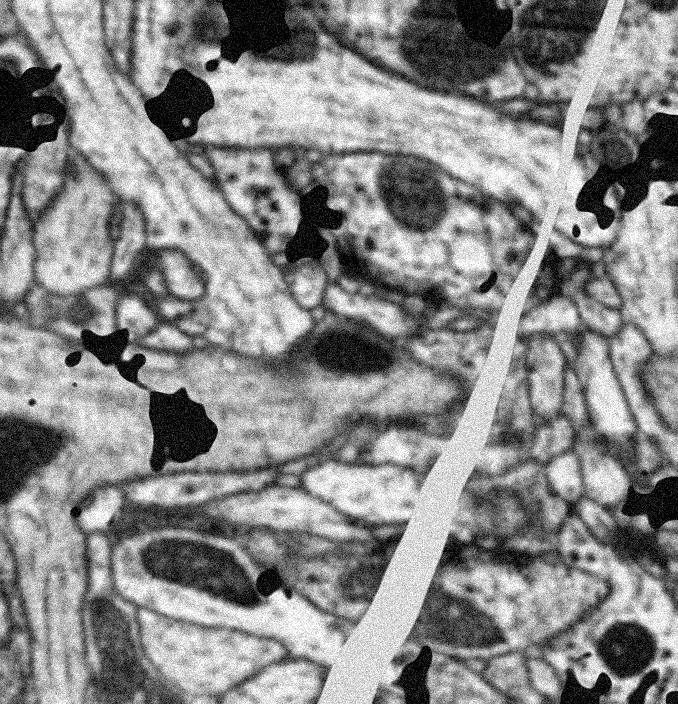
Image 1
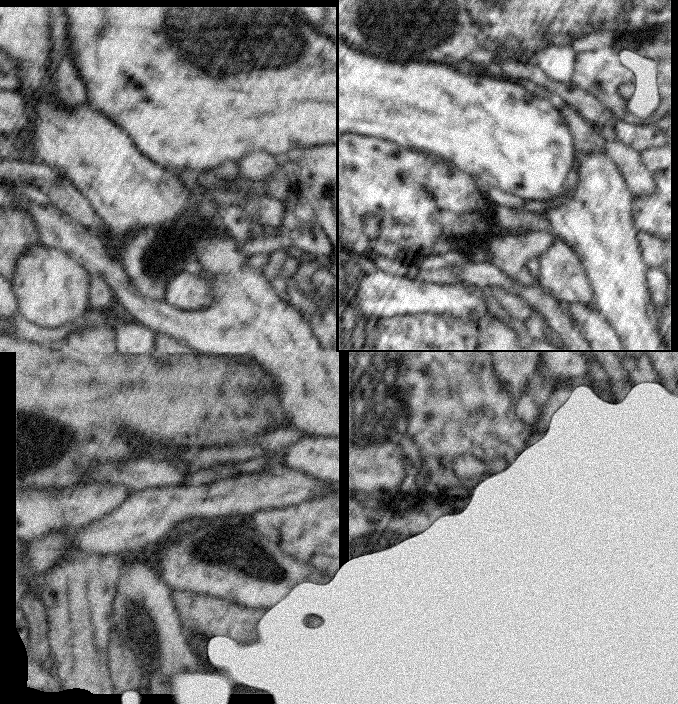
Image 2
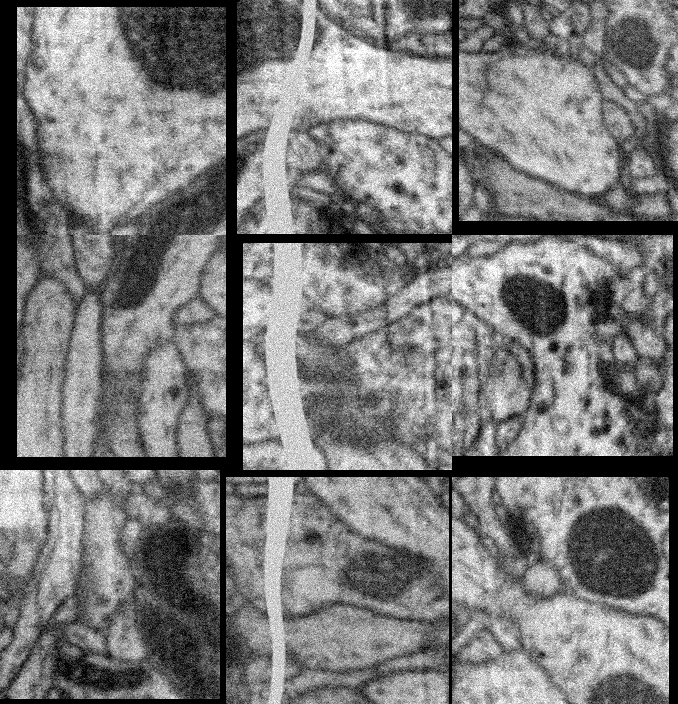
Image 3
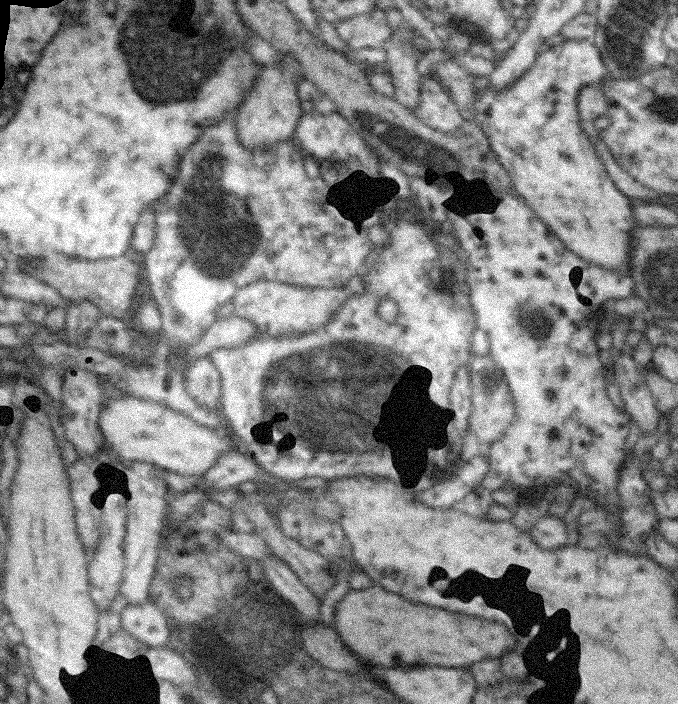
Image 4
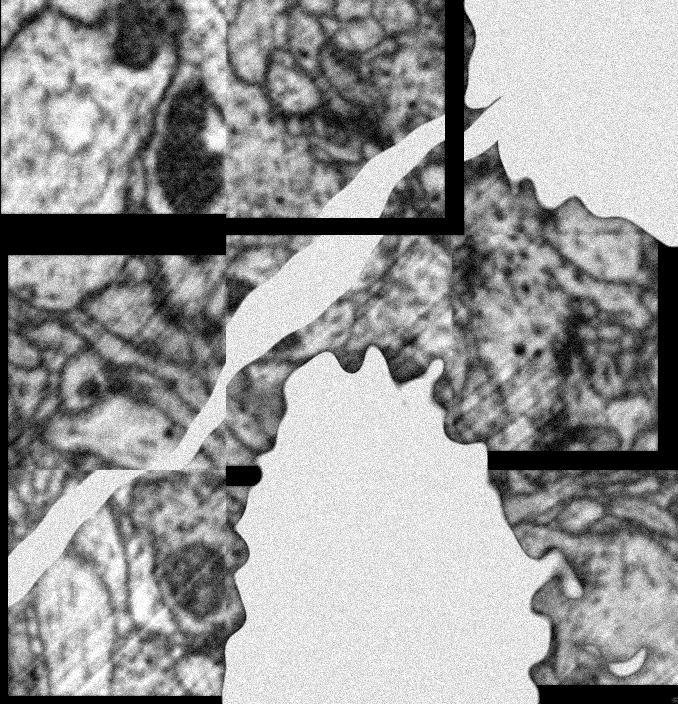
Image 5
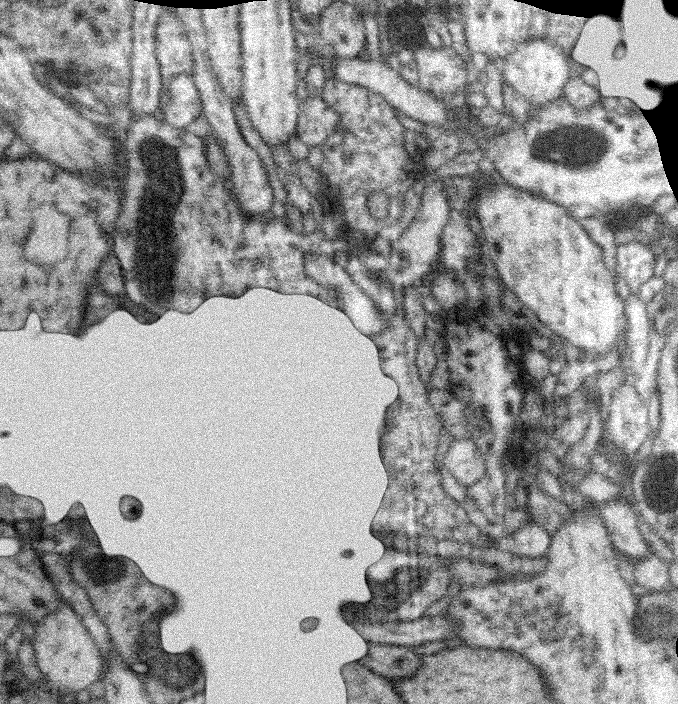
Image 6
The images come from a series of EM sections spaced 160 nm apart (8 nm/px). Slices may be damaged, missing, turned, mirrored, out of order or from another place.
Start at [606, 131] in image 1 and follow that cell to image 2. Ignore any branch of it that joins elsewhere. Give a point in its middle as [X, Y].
[598, 224]

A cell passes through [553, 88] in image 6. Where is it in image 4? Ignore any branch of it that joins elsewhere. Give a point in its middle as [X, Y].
[534, 127]

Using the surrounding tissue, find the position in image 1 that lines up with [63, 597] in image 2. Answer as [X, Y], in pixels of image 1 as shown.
[42, 601]

